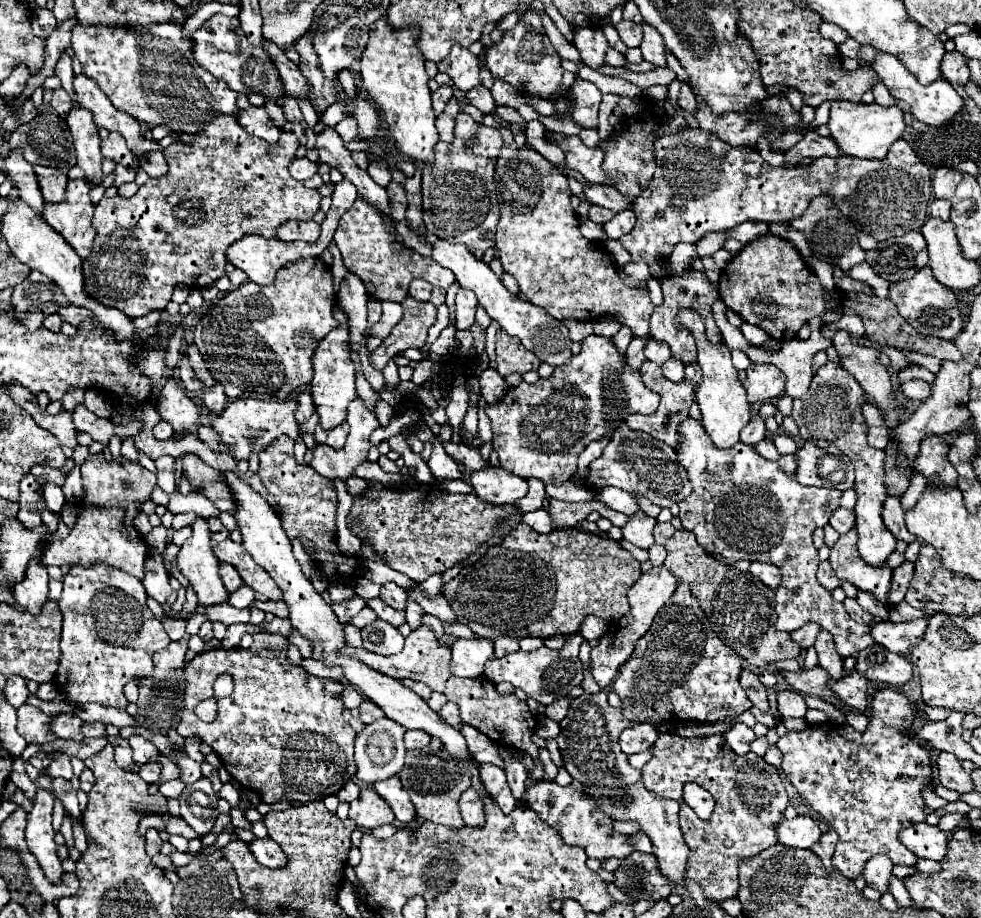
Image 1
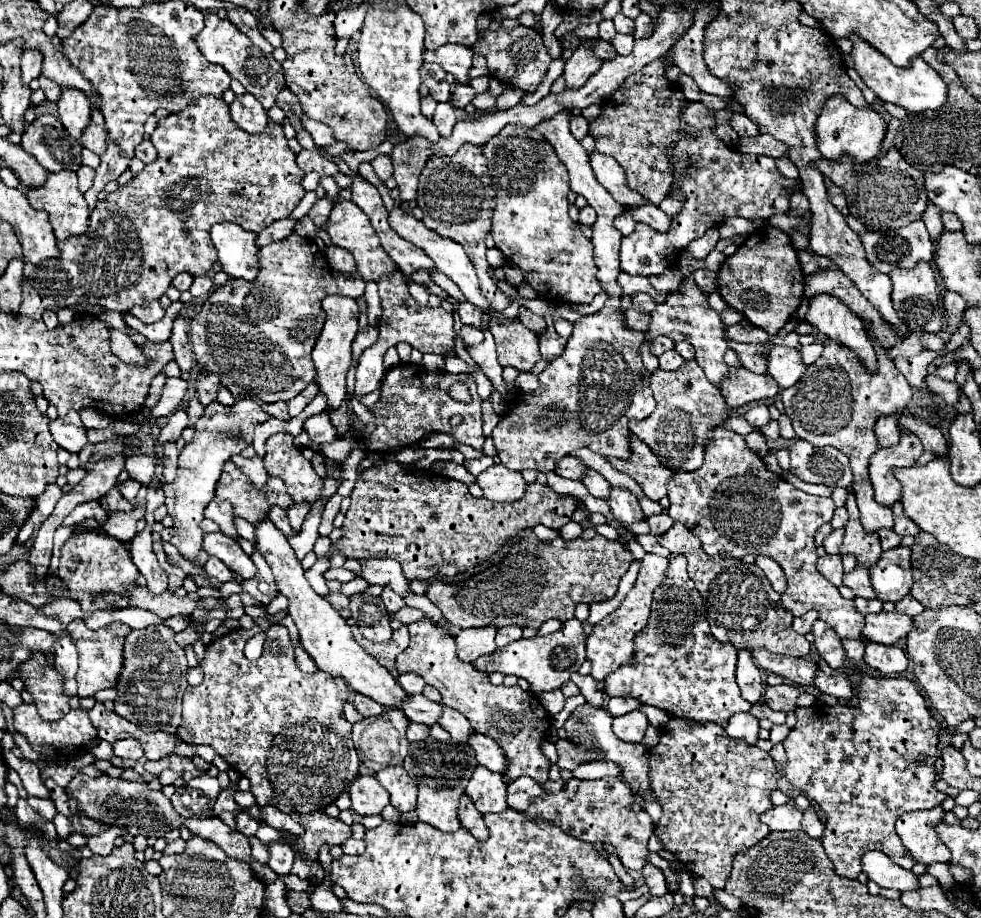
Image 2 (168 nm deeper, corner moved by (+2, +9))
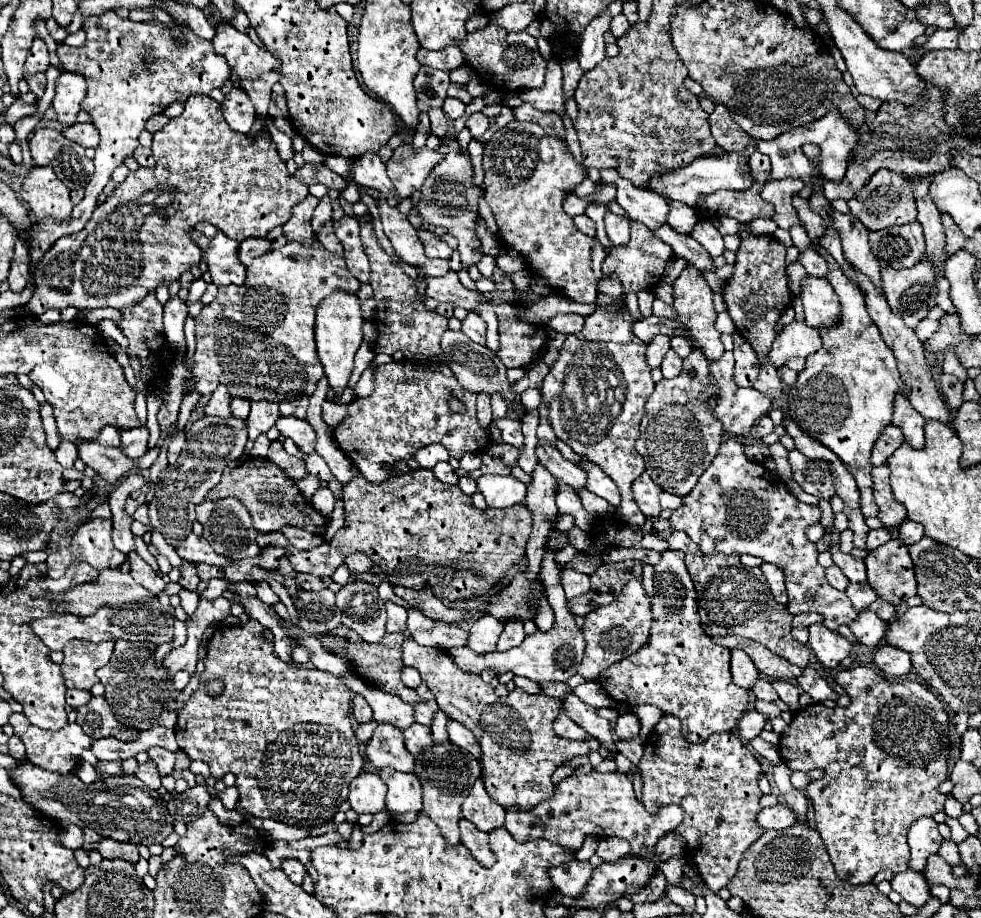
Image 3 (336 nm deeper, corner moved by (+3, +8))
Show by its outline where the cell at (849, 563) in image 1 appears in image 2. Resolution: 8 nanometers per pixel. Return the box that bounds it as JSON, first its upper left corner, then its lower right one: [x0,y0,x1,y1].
[841,486,881,568]

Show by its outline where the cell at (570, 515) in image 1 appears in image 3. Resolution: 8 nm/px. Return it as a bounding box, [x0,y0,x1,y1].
[252,469,532,601]

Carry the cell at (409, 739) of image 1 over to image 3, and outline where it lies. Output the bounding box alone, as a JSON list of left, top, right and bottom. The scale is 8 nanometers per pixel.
[404,723,432,755]

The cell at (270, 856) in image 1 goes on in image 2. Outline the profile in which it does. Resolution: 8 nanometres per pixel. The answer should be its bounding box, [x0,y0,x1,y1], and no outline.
[269,844,295,876]

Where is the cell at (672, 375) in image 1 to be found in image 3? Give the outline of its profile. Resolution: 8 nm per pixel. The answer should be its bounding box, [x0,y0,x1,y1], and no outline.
[660,349,682,379]

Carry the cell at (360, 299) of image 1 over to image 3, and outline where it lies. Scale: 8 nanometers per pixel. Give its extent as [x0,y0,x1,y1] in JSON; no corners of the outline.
[318,221,344,257]

